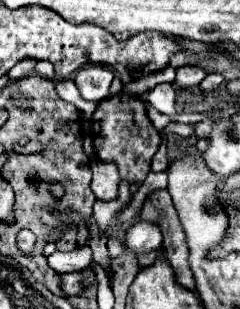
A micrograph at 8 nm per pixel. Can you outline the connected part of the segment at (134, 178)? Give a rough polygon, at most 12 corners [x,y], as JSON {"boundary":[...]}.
{"boundary":[[118,93],[92,115],[92,139],[120,177],[144,183],[158,131],[140,97]]}

